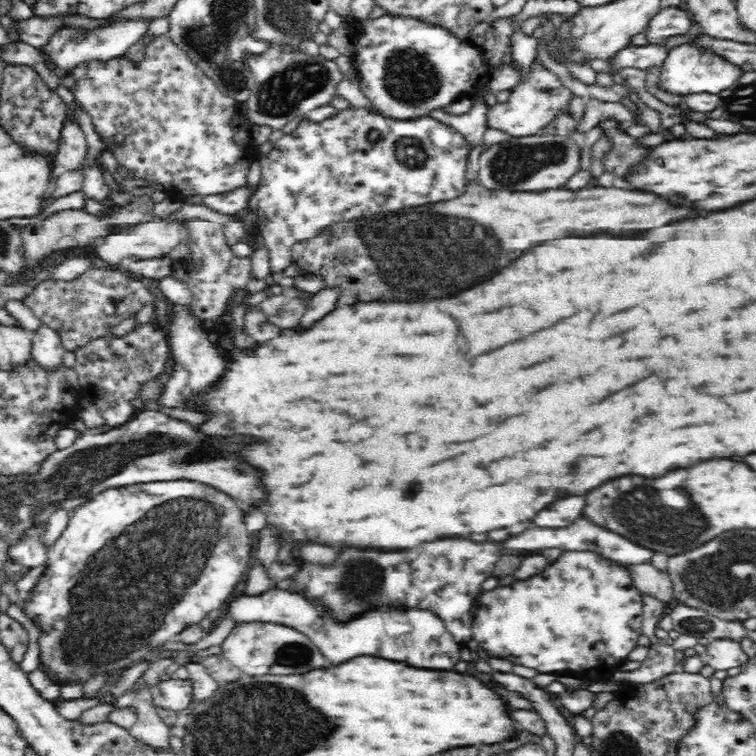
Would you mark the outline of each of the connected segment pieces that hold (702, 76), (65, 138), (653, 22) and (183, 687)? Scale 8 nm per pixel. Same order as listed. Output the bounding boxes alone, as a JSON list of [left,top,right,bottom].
[[659,41,742,95],[55,116,86,171],[644,8,692,45],[150,678,195,711]]

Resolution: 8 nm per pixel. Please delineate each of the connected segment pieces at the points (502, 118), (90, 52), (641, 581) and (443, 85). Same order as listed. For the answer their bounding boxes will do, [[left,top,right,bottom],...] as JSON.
[[485,56,572,137],[38,20,148,73],[626,563,676,606],[350,13,490,121]]

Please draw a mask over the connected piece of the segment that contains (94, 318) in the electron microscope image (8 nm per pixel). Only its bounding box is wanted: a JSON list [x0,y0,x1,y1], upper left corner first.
[23,264,154,351]

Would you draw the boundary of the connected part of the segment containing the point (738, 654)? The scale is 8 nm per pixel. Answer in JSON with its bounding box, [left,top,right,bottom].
[706,639,749,670]

